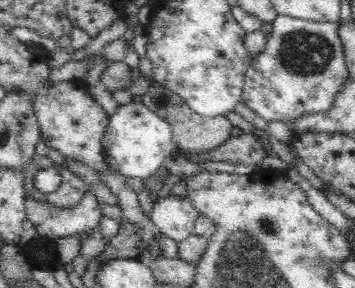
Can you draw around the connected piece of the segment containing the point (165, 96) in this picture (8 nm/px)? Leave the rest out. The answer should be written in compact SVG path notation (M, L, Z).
M152 82L150 90L144 92L144 96L140 96L140 98L142 98L142 104L146 108L150 108L158 116L162 116L172 126L172 134L174 134L176 148L180 148L182 152L200 154L200 152L214 150L216 146L222 146L226 140L230 140L230 130L234 128L234 124L228 120L228 116L204 118L198 112L194 112L190 108L190 104L180 94L174 94L174 92L166 90L166 88L160 88L160 84L156 84L156 82Z

